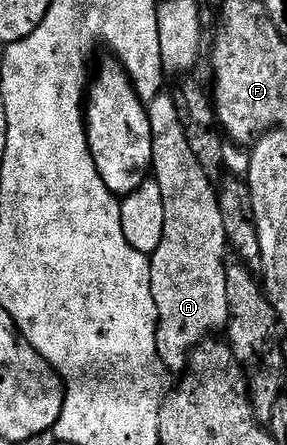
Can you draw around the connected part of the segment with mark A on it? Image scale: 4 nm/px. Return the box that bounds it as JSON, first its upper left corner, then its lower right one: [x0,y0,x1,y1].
[148,96,230,375]

